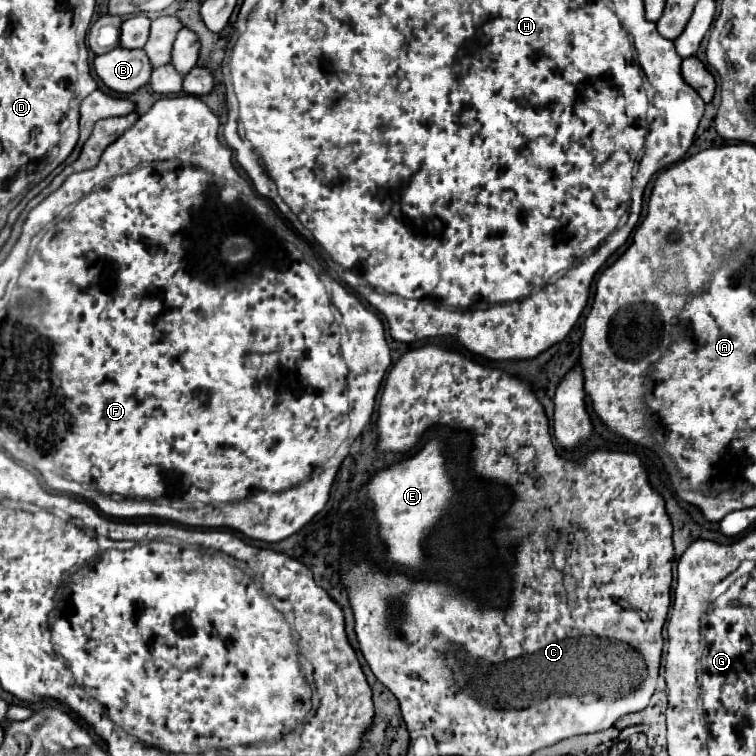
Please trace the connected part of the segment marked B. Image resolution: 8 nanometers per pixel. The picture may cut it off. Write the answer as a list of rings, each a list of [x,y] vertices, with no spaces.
[[[116,47],[94,59],[94,71],[108,89],[132,95],[150,81],[150,61],[142,49]]]

